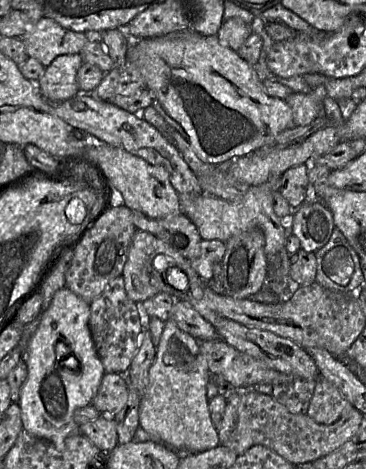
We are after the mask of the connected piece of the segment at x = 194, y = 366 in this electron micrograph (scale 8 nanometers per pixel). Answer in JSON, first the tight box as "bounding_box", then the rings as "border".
{"bounding_box":[140,320,220,453],"border":[[[167,320],[156,347],[155,362],[150,368],[149,384],[141,399],[140,427],[162,440],[164,443],[161,444],[189,453],[201,453],[218,447],[220,445],[218,430],[211,421],[207,398],[209,377],[208,363],[199,349],[198,340],[180,330],[172,320]]]}

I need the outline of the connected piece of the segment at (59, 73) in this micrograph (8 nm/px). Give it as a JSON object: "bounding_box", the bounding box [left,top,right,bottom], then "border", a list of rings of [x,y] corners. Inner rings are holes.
{"bounding_box":[36,53,82,102],"border":[[[80,53],[57,56],[36,82],[43,97],[50,102],[62,102],[77,95],[77,72],[82,64]]]}

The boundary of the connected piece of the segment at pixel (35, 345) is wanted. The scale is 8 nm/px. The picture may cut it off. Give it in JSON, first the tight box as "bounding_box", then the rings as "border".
{"bounding_box":[18,287,105,444],"border":[[[64,287],[55,293],[48,309],[41,312],[39,325],[28,343],[27,379],[21,387],[18,403],[21,408],[22,425],[28,433],[53,444],[63,443],[67,437],[81,434],[79,425],[73,418],[74,412],[92,404],[105,374],[91,335],[89,319],[90,304]]]}

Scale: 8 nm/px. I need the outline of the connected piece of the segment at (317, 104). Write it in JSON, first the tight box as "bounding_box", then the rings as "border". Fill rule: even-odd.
{"bounding_box":[285,85,327,126],"border":[[[320,85],[310,93],[292,93],[285,102],[292,111],[294,125],[306,126],[319,116],[324,116],[322,103],[327,97],[324,85]]]}

